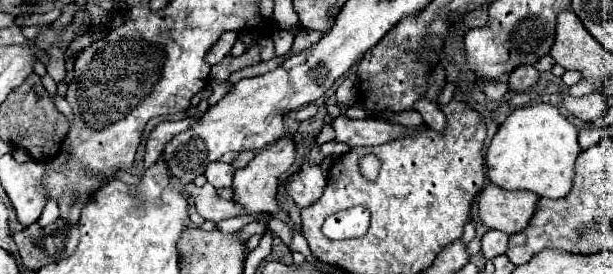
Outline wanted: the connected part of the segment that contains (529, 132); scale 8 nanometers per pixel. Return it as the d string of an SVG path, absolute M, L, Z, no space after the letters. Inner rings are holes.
M552 104L514 110L494 134L488 152L488 178L506 190L530 190L544 198L564 198L572 190L576 158L582 152L576 126Z

